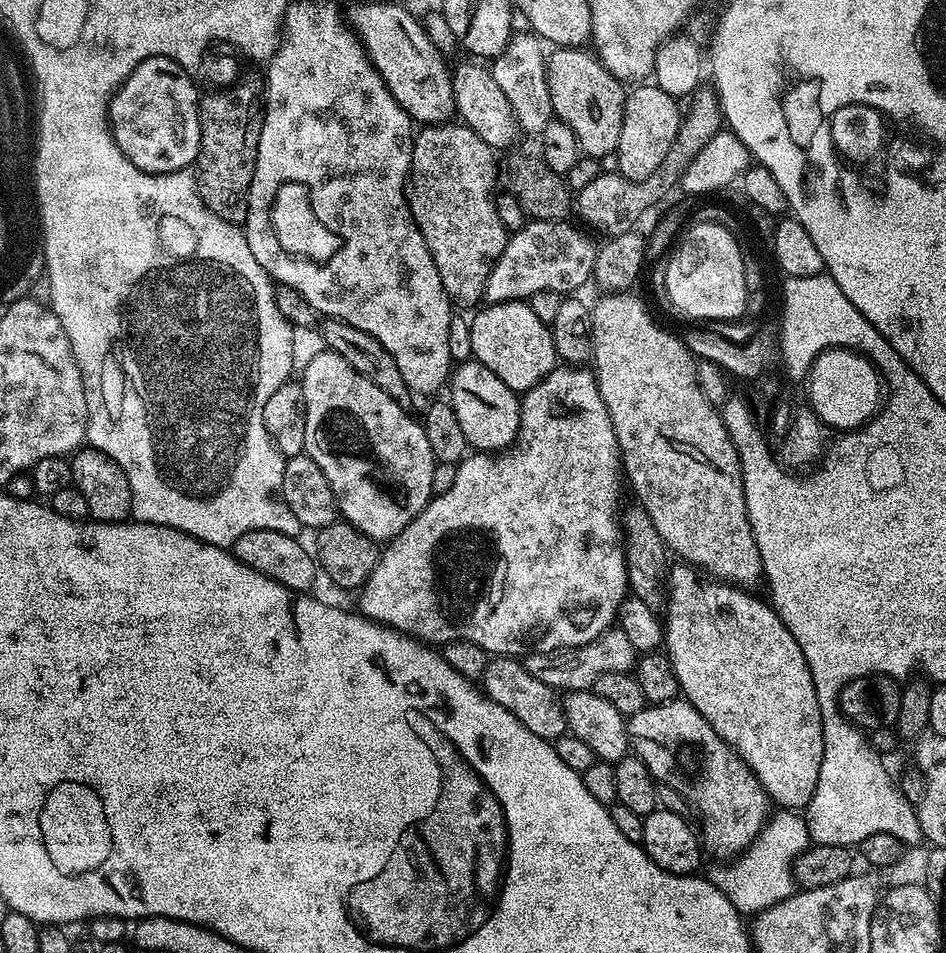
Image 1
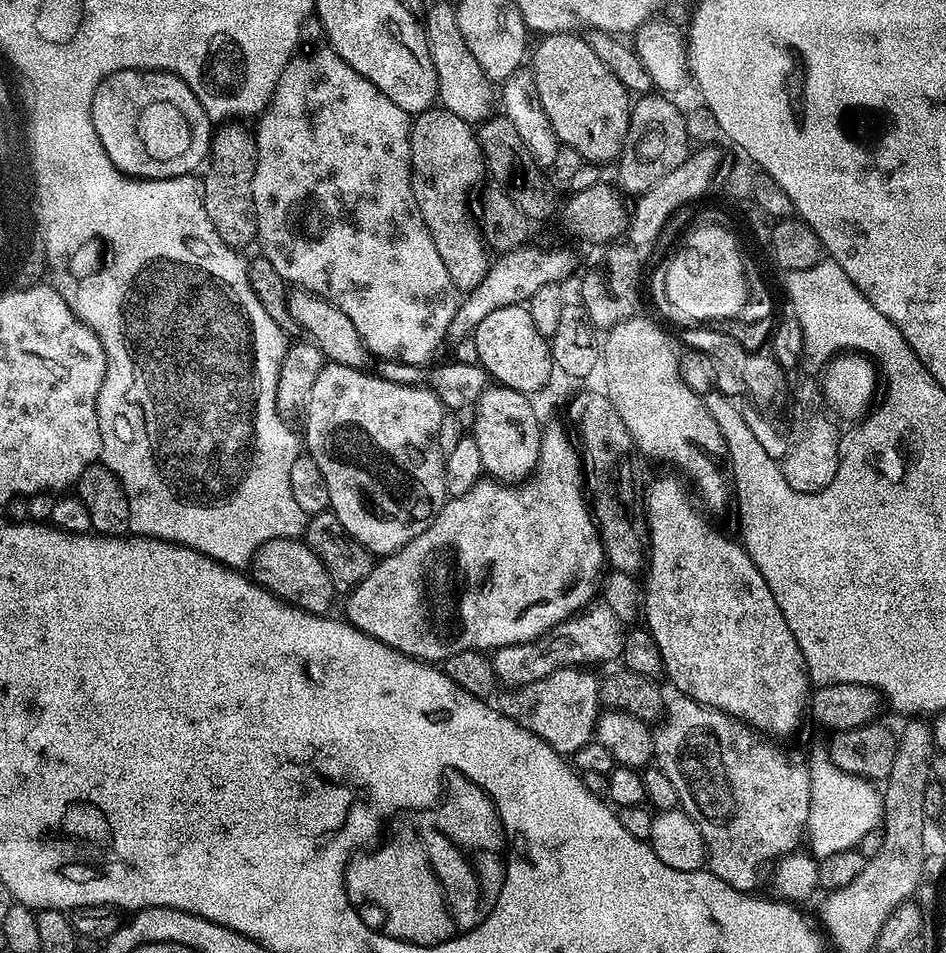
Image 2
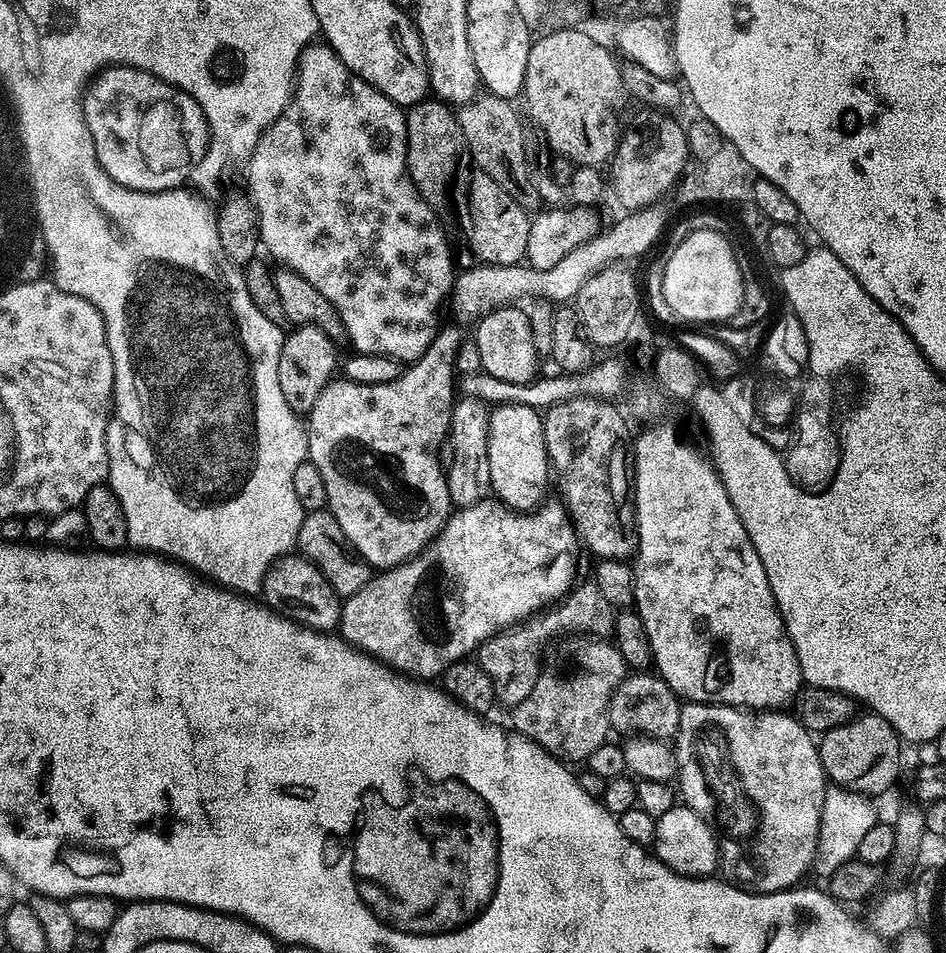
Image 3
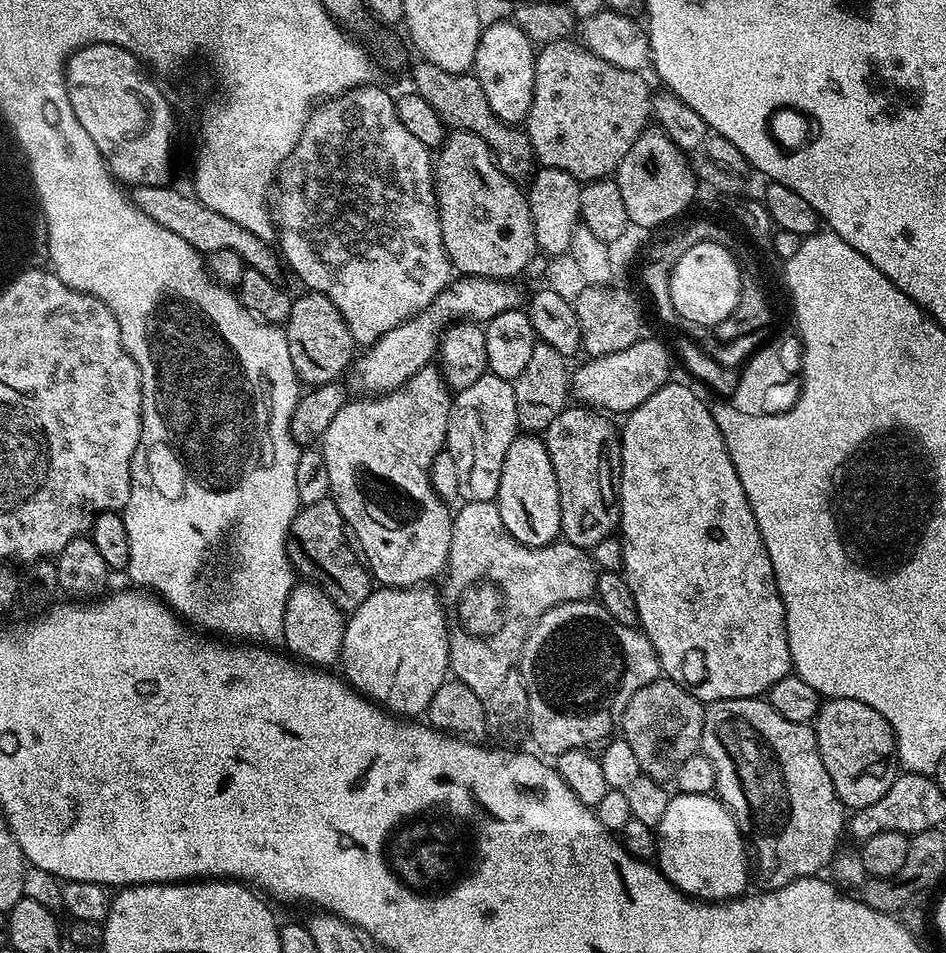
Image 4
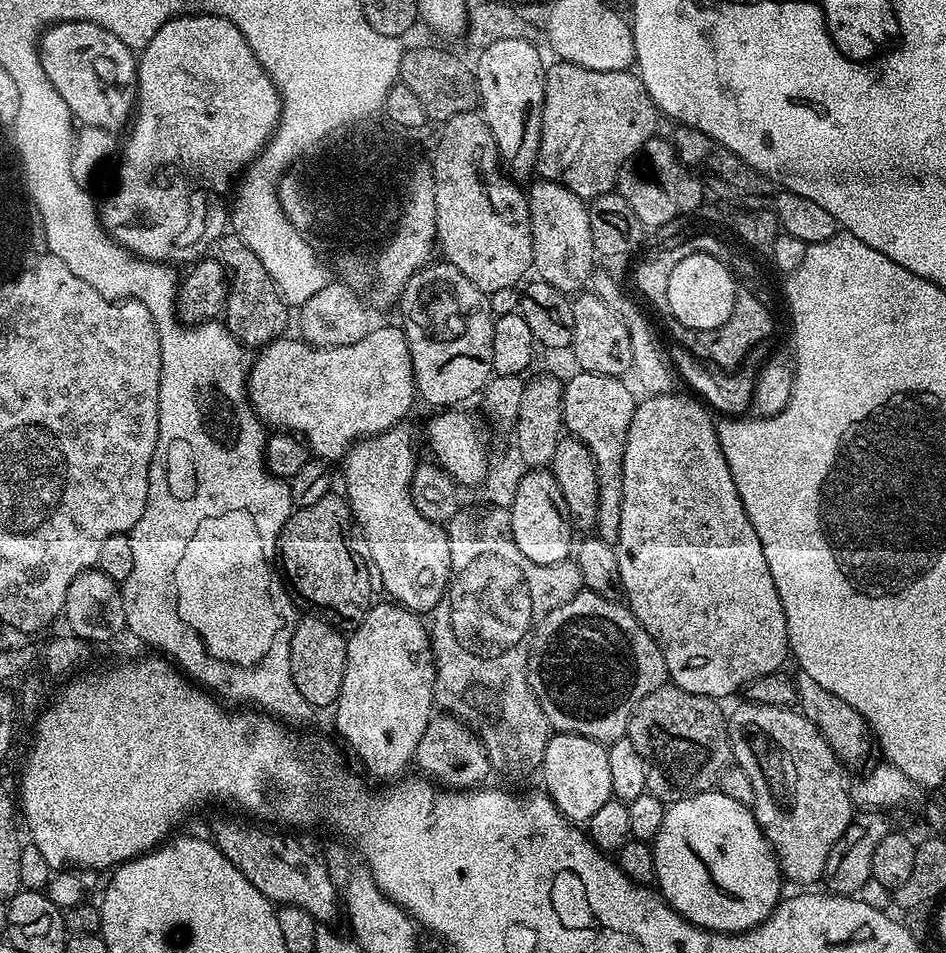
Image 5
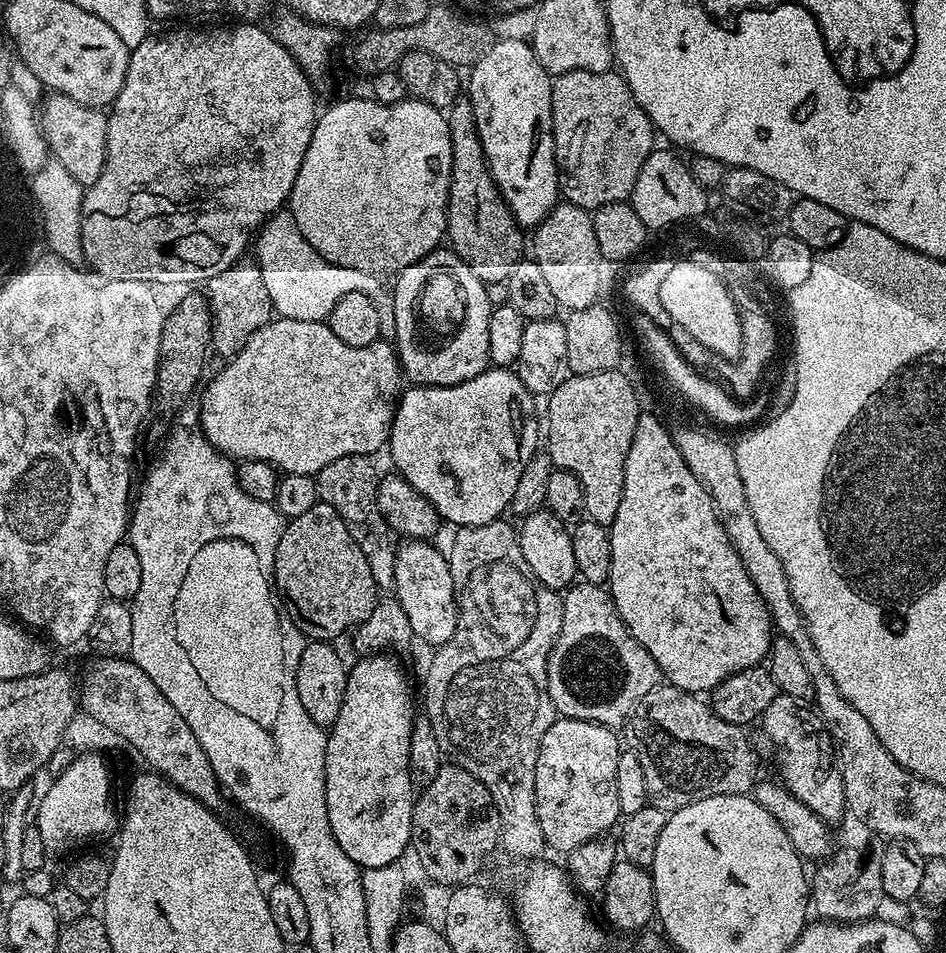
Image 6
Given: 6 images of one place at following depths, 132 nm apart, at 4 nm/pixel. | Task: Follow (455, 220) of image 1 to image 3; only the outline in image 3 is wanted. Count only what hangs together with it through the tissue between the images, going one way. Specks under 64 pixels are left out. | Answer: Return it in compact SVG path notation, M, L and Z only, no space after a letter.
M425 98L407 109L404 121L408 131L408 173L424 199L436 202L460 164L460 152L462 156L465 151L456 113L439 98Z

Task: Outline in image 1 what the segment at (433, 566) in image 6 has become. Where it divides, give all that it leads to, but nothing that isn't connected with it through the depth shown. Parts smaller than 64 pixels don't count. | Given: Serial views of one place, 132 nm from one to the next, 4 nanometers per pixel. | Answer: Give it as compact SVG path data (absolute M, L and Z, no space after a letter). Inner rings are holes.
M529 219L522 230L511 233L506 250L498 258L484 287L483 299L488 304L505 304L511 300L527 301L538 290L572 294L575 288L593 279L596 271L597 241L579 232L568 220ZM323 350L304 368L302 383L306 398L304 452L318 462L330 490L334 490L339 515L359 532L377 542L397 536L432 499L432 479L437 460L427 442L426 430L412 412L402 410L388 393L354 370L336 352Z

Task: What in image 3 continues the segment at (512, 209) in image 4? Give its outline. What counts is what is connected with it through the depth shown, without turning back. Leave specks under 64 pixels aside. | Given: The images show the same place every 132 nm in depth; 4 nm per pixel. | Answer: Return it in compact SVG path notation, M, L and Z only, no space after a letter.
M476 170L468 180L468 193L460 208L460 232L468 248L482 264L519 264L527 254L526 240L531 224L529 209L523 208L490 174Z

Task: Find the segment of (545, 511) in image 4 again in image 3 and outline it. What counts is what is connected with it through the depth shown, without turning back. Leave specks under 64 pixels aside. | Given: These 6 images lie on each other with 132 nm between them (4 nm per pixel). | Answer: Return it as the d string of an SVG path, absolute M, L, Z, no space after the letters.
M497 404L491 409L489 420L491 495L514 512L527 513L539 508L548 484L550 488L550 465L541 413L525 404Z

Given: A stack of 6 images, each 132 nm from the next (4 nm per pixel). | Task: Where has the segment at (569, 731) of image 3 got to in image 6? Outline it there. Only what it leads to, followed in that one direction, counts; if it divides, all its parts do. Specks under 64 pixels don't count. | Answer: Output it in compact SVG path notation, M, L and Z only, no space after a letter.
M576 582L563 593L562 597L564 601L564 609L562 610L561 632L558 633L556 641L554 641L552 649L549 652L548 658L548 693L550 694L550 698L554 702L557 713L559 713L559 715L565 720L585 720L586 722L601 724L602 726L606 726L613 730L619 729L621 726L627 724L628 716L638 706L638 702L641 698L646 694L650 694L650 690L661 683L662 677L658 662L654 662L654 658L650 658L646 646L642 646L638 642L638 638L634 638L634 634L630 634L630 630L622 622L622 618L614 606L612 593L608 591L607 587L598 584Z

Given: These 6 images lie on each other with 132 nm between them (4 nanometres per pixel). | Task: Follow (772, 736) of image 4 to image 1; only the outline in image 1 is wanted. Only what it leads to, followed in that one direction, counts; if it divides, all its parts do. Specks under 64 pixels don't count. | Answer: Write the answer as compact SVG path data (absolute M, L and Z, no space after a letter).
M677 698L668 704L645 706L638 714L627 717L628 743L639 760L647 764L650 774L659 783L678 790L689 805L694 804L704 814L702 844L716 858L735 858L752 845L752 839L760 833L770 815L770 801L758 778L744 765L744 759L726 743L698 714L687 700Z

